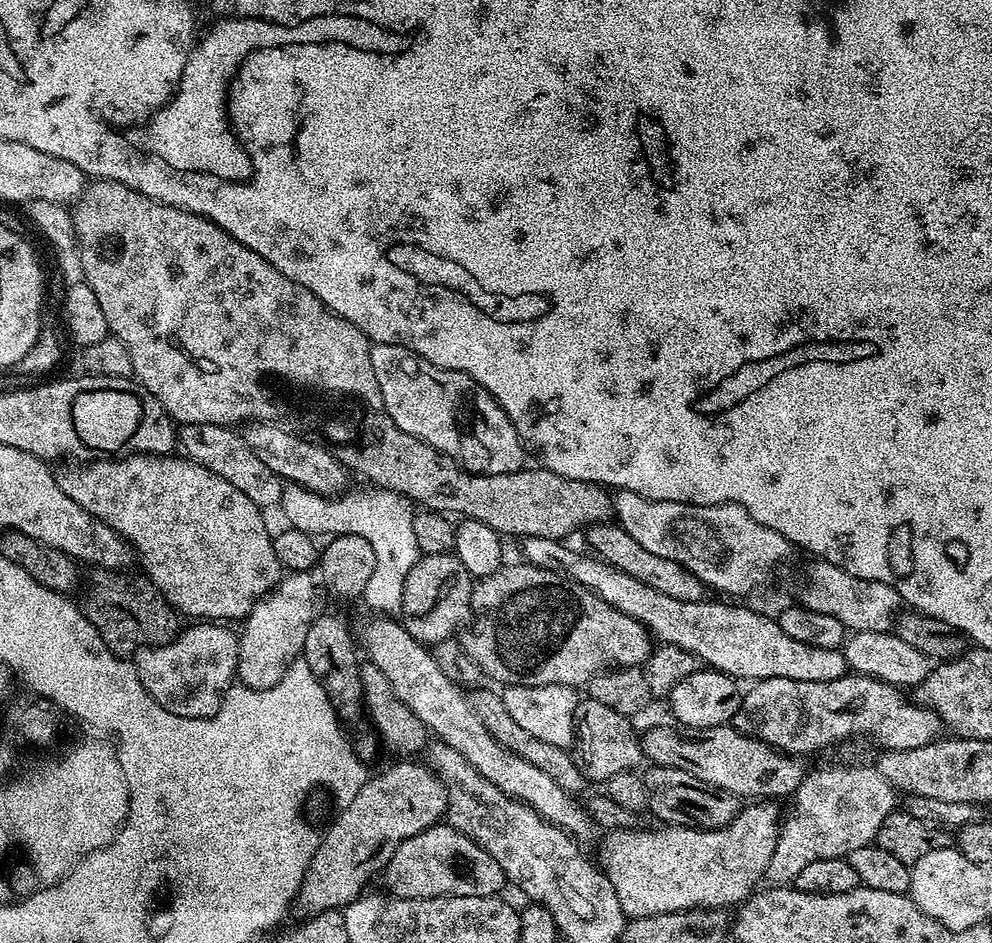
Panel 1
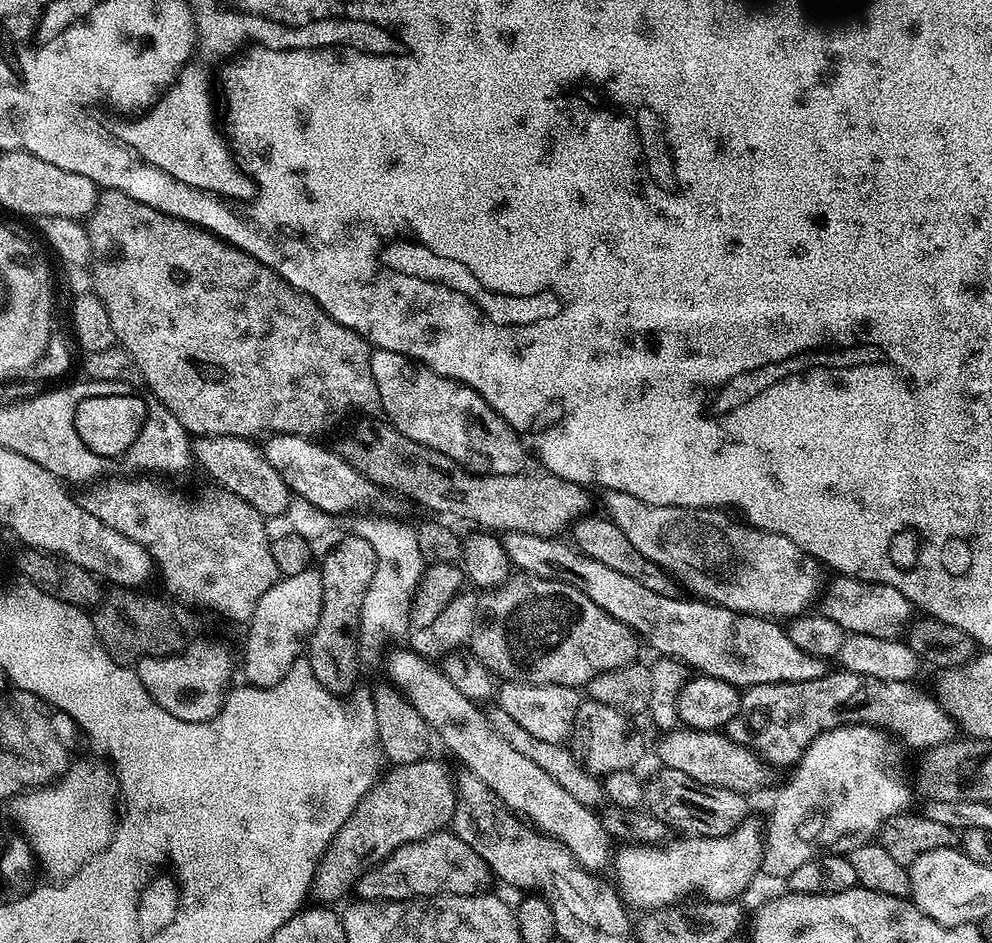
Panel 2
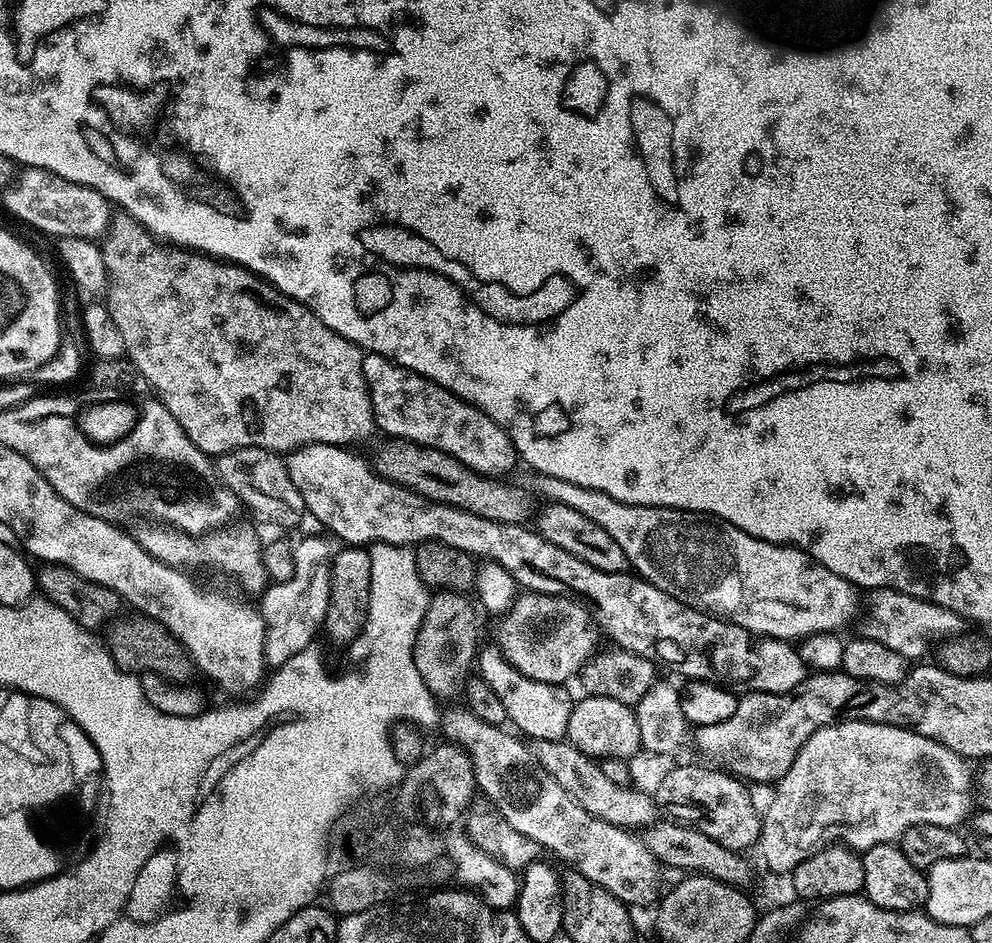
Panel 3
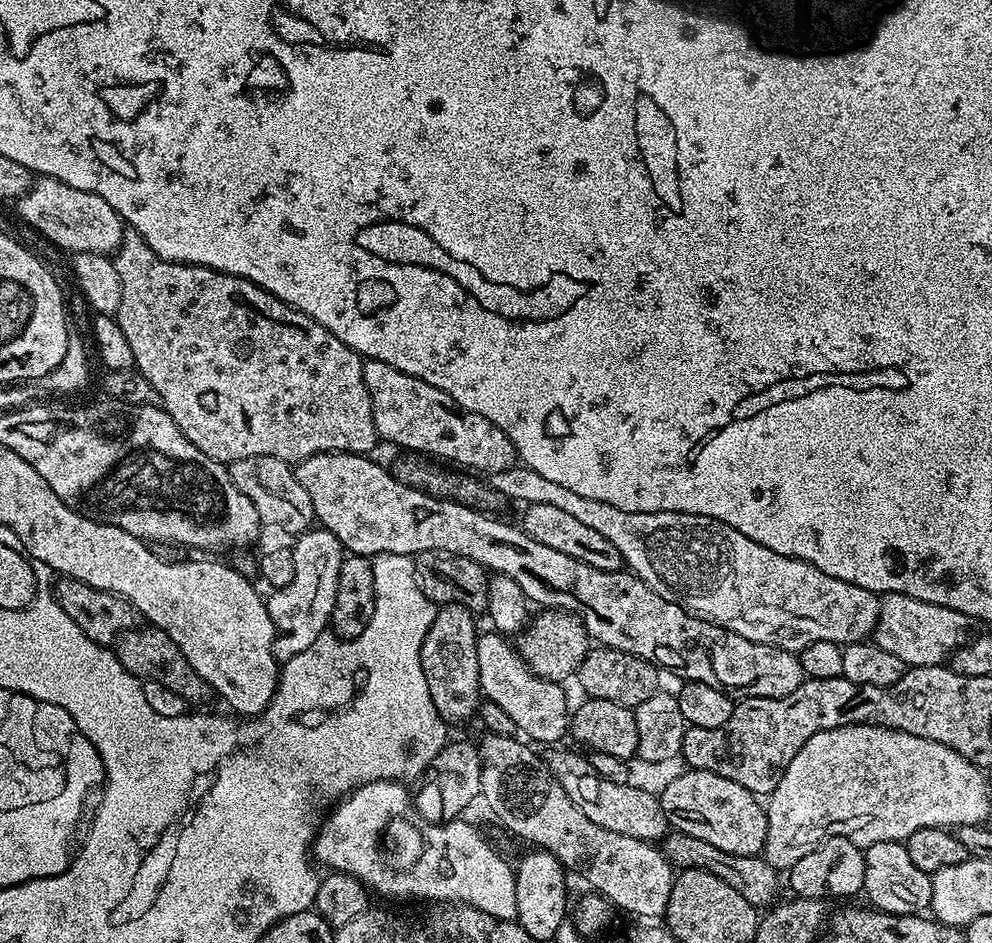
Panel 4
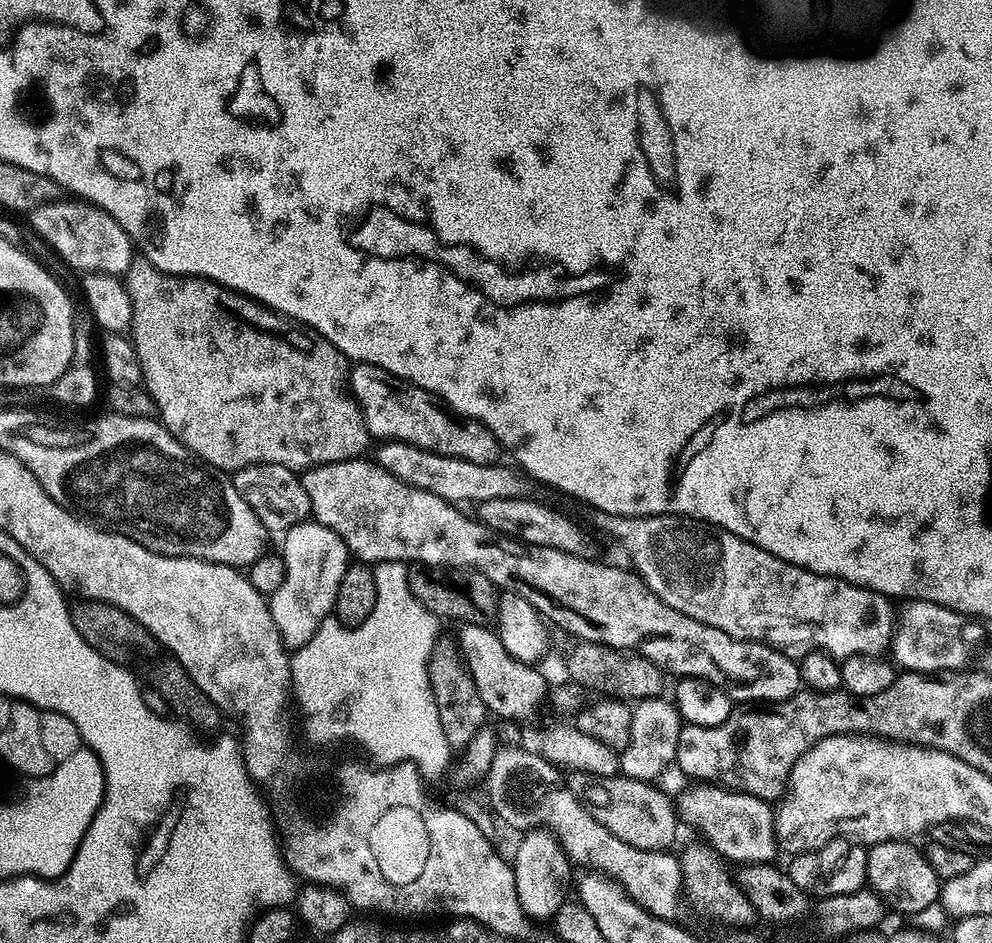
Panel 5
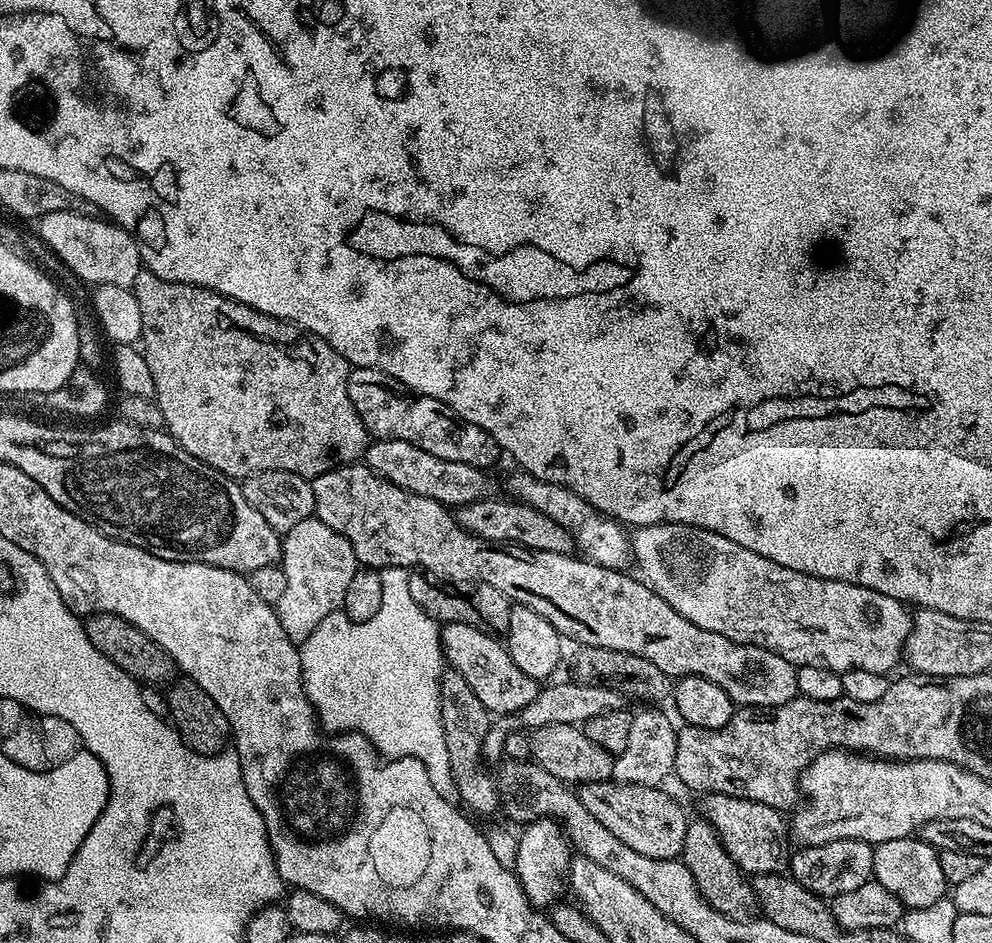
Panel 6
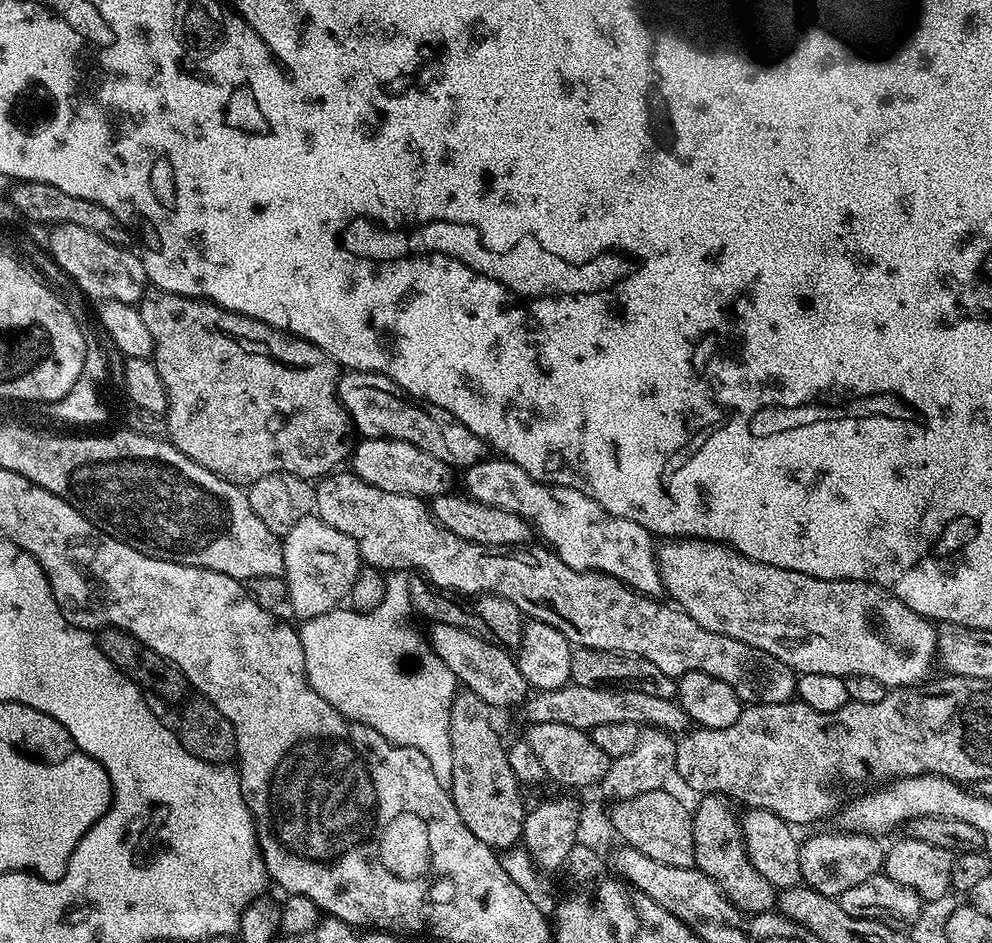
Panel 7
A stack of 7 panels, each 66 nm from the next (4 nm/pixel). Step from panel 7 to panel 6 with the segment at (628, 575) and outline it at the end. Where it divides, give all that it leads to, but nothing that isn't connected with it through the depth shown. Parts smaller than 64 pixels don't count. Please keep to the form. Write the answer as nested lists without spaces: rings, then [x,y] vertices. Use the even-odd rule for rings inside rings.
[[[516,470],[508,480],[508,488],[513,497],[522,504],[529,504],[534,510],[554,518],[558,526],[565,528],[572,535],[575,551],[585,560],[607,568],[627,569],[633,563],[632,542],[625,525],[615,521],[611,516],[599,512],[590,506],[574,490],[561,484],[551,484],[531,476],[529,472]]]

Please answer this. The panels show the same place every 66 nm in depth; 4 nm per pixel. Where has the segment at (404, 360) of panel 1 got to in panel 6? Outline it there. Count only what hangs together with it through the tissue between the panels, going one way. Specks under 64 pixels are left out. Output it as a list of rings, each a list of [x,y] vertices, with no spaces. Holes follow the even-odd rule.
[[[353,367],[348,374],[348,393],[350,402],[354,402],[354,410],[358,410],[366,430],[373,437],[410,442],[426,450],[426,454],[434,454],[434,458],[446,458],[446,462],[462,462],[481,470],[492,470],[496,459],[502,456],[502,450],[494,438],[482,430],[482,426],[466,422],[466,418],[450,410],[446,402],[438,402],[438,398],[409,394],[402,382],[382,370]]]

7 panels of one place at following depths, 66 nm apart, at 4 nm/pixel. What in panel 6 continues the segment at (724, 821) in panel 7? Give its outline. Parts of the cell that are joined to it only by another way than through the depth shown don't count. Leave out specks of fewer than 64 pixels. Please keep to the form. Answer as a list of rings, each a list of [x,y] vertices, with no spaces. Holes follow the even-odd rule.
[[[697,818],[689,823],[682,859],[692,871],[692,877],[700,893],[722,914],[726,914],[731,920],[747,920],[757,911],[756,891],[752,889],[749,877],[741,872],[740,867],[732,860],[707,820]]]

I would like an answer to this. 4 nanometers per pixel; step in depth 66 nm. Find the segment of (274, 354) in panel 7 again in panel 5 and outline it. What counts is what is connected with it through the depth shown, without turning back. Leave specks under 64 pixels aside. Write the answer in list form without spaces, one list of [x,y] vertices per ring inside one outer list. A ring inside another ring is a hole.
[[[143,258],[133,259],[128,271],[123,273],[122,281],[133,304],[130,339],[134,350],[138,350],[138,362],[142,362],[144,375],[142,383],[154,398],[160,423],[170,430],[172,437],[185,444],[199,460],[233,474],[242,467],[258,463],[277,463],[279,466],[293,470],[307,470],[317,468],[320,464],[354,460],[367,453],[364,451],[368,448],[370,437],[364,415],[360,413],[360,405],[356,403],[350,387],[350,361],[347,356],[341,354],[338,346],[331,344],[322,334],[218,282],[201,276],[171,276],[169,272],[158,270]]]

